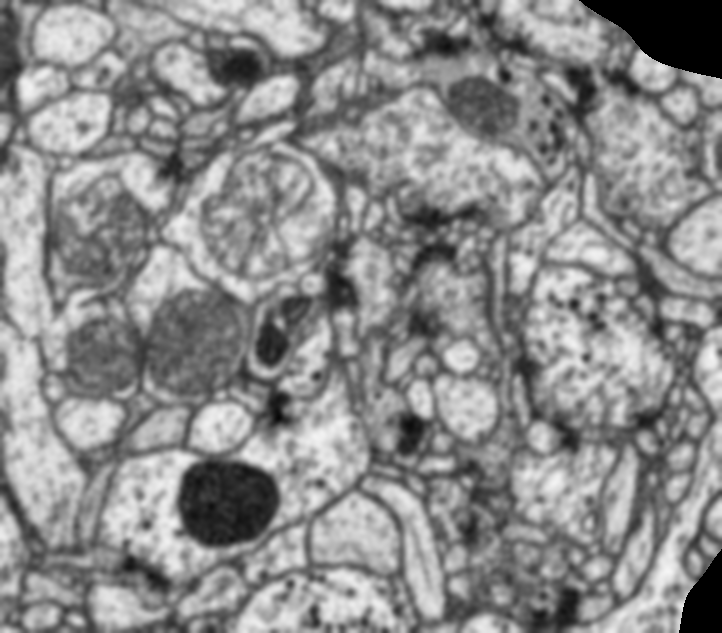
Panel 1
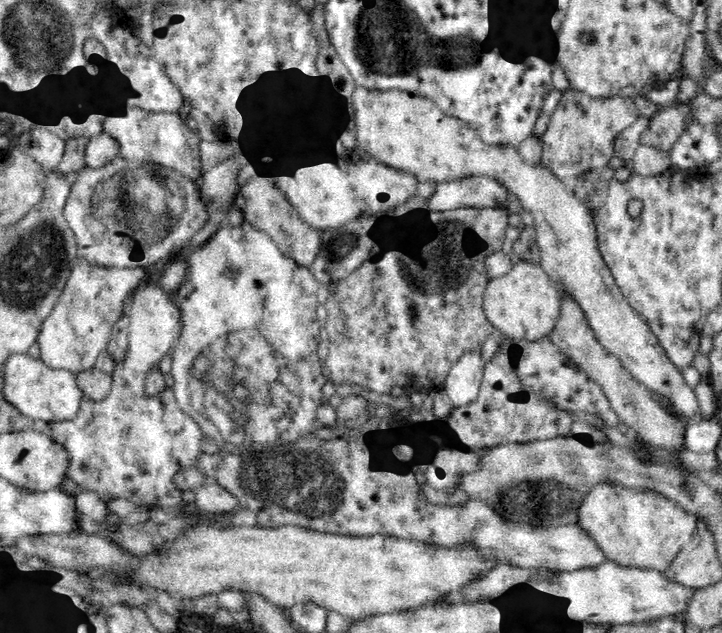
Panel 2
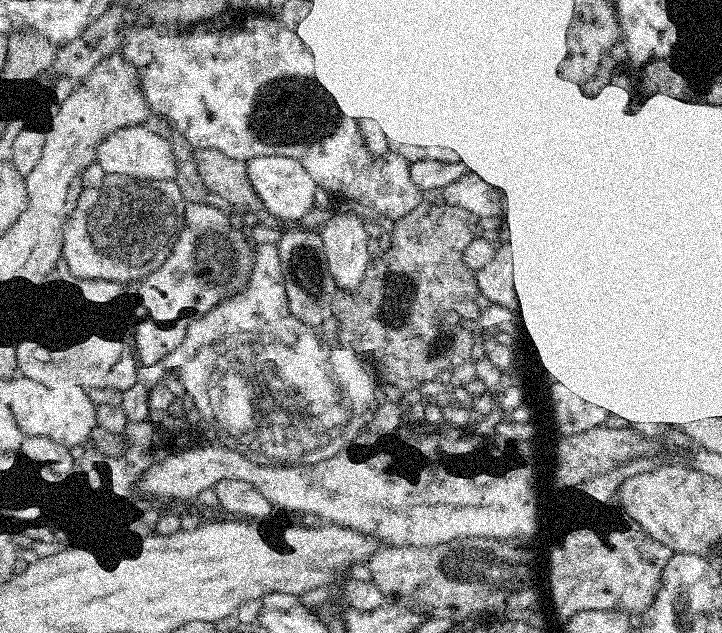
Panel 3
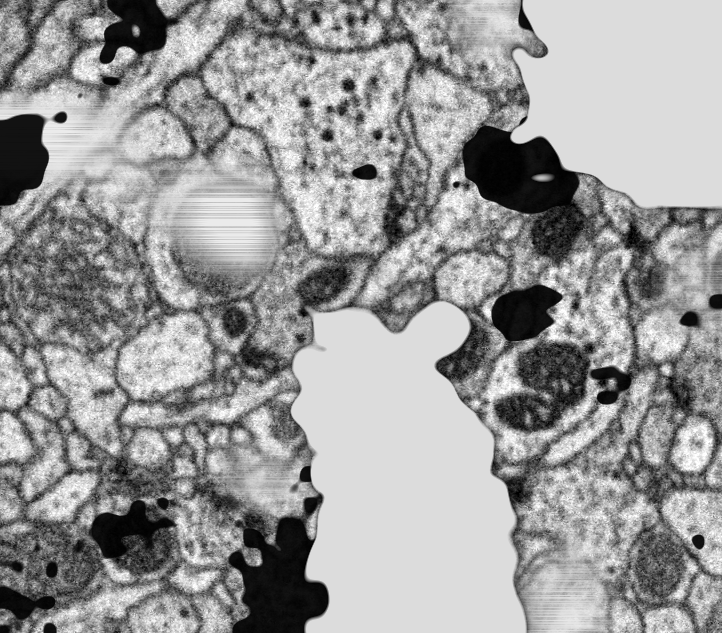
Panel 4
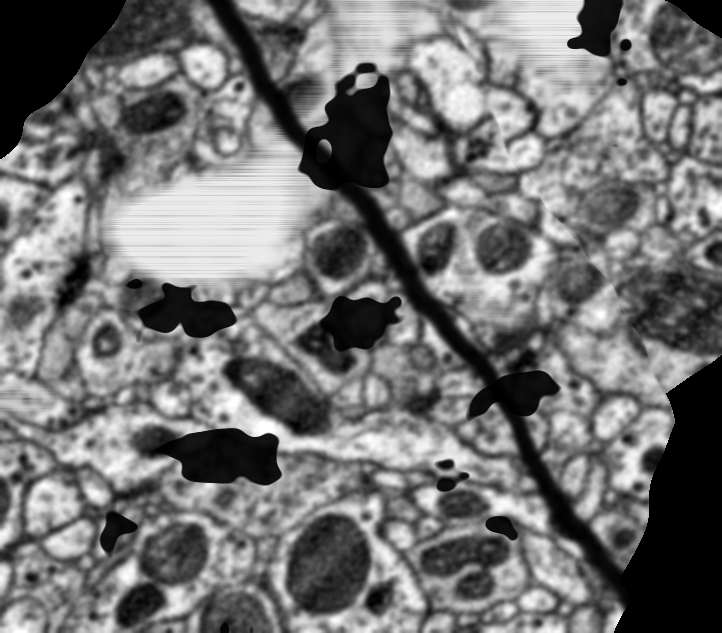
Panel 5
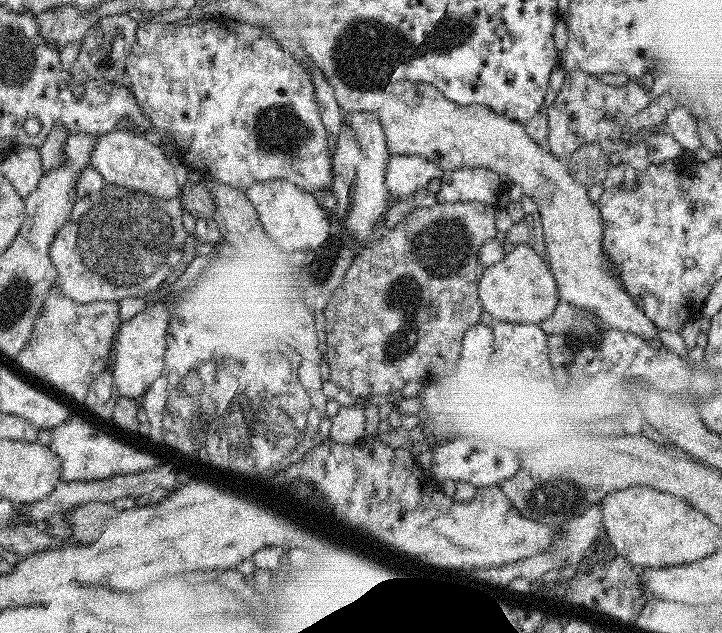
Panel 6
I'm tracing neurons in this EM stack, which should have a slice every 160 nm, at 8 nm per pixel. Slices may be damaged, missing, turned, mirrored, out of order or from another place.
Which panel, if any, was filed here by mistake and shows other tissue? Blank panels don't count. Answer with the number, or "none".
5

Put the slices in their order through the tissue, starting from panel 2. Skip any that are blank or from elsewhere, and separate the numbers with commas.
2, 6, 3, 1, 4

